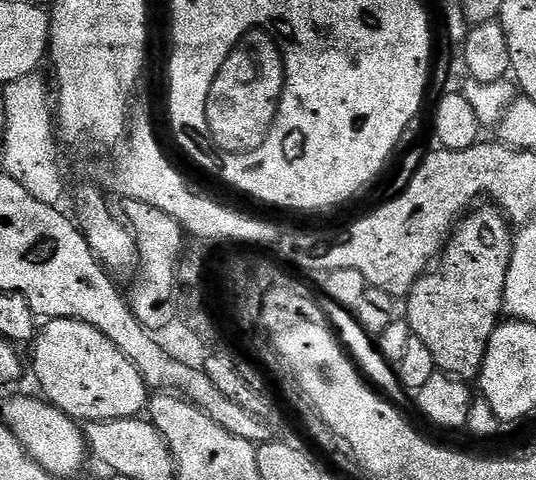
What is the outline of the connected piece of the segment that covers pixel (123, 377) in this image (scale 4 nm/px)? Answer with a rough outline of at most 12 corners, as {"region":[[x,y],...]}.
{"region":[[46,320],[32,341],[49,403],[79,422],[147,411],[140,370],[100,330]]}

